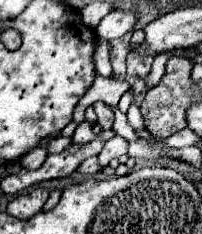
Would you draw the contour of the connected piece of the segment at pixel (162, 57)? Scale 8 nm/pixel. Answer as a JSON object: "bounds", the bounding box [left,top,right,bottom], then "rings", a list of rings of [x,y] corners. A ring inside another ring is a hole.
{"bounds":[146,52,174,88],"rings":[[[172,52],[168,54],[158,54],[156,58],[154,58],[154,64],[152,64],[152,70],[150,70],[150,74],[146,76],[146,88],[154,88],[160,80],[162,80],[162,76],[164,76],[164,64],[166,64],[166,60],[170,58],[170,56],[174,56]]]}

